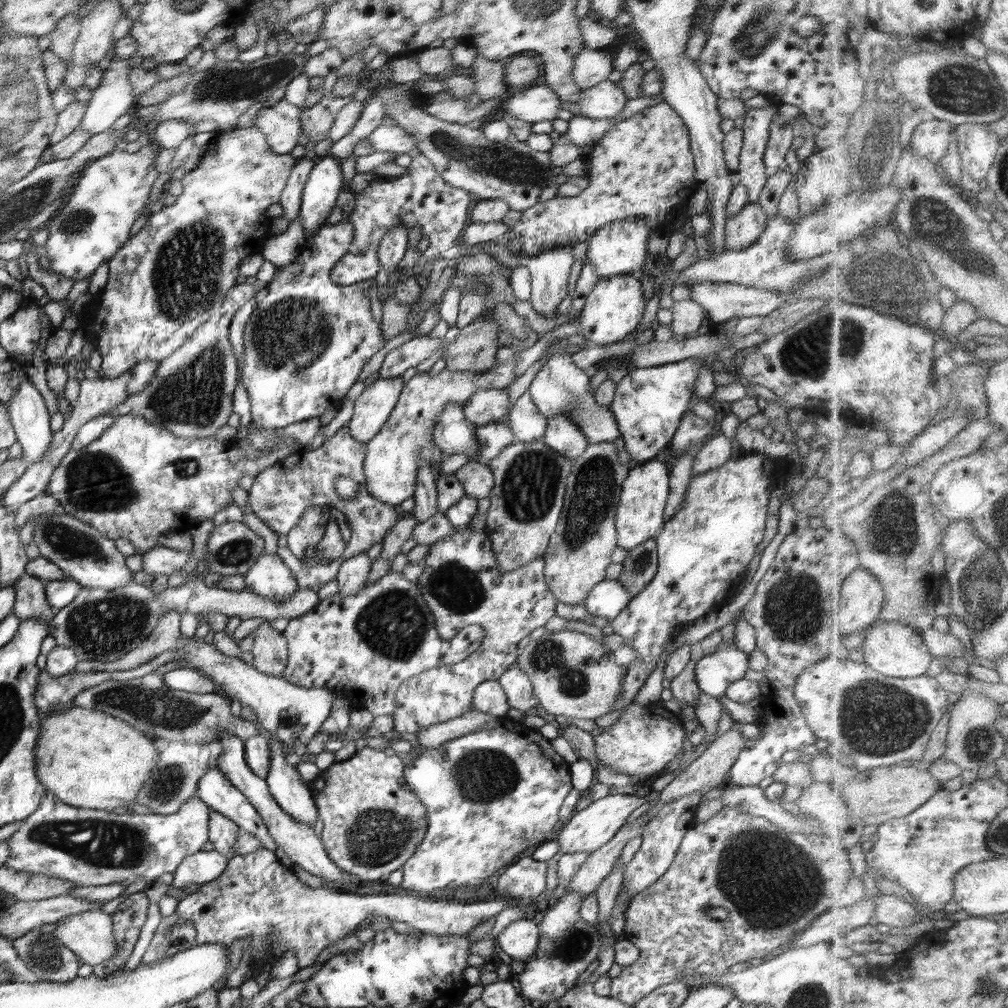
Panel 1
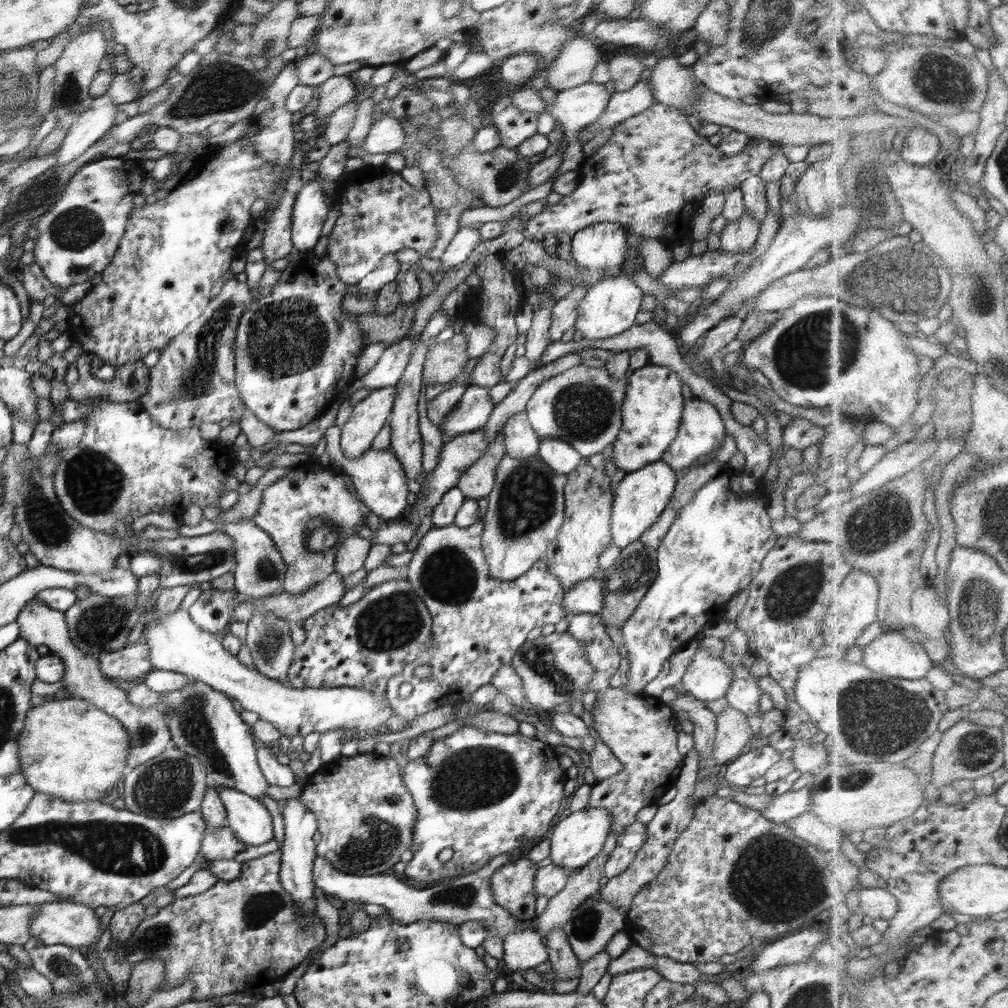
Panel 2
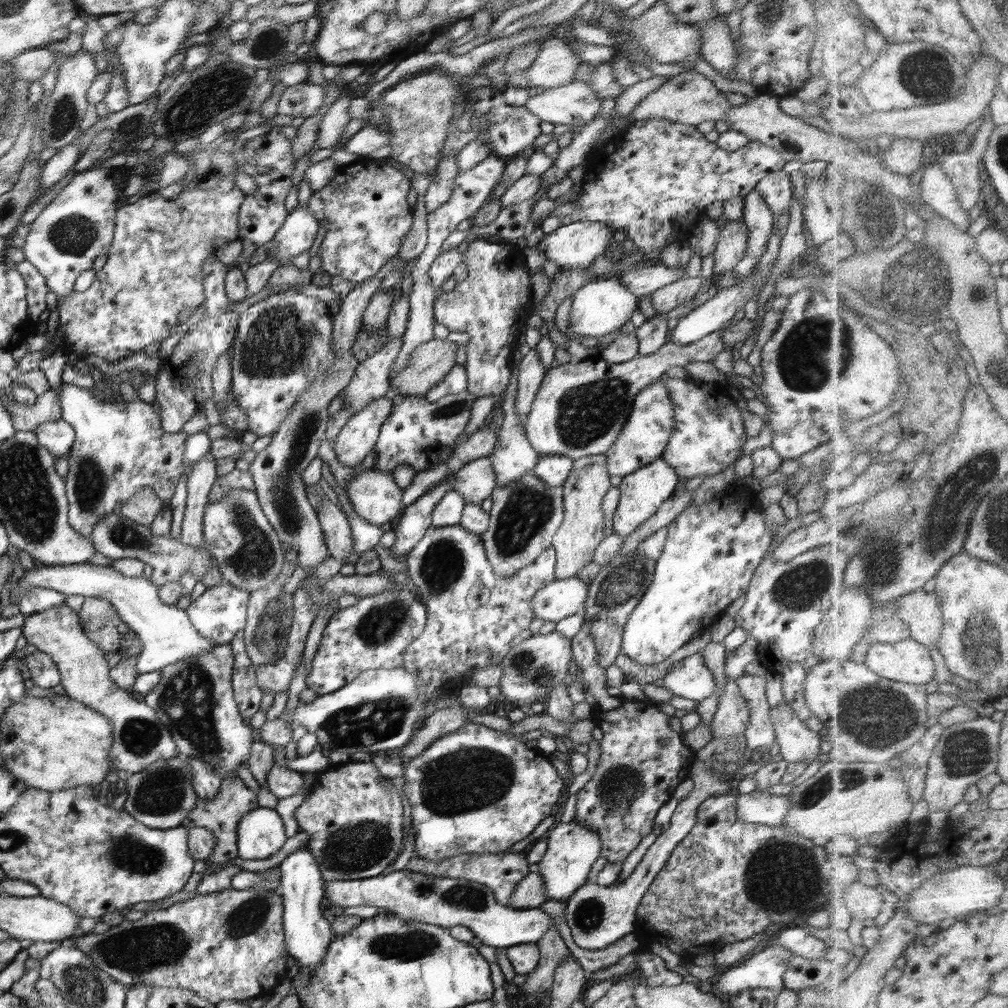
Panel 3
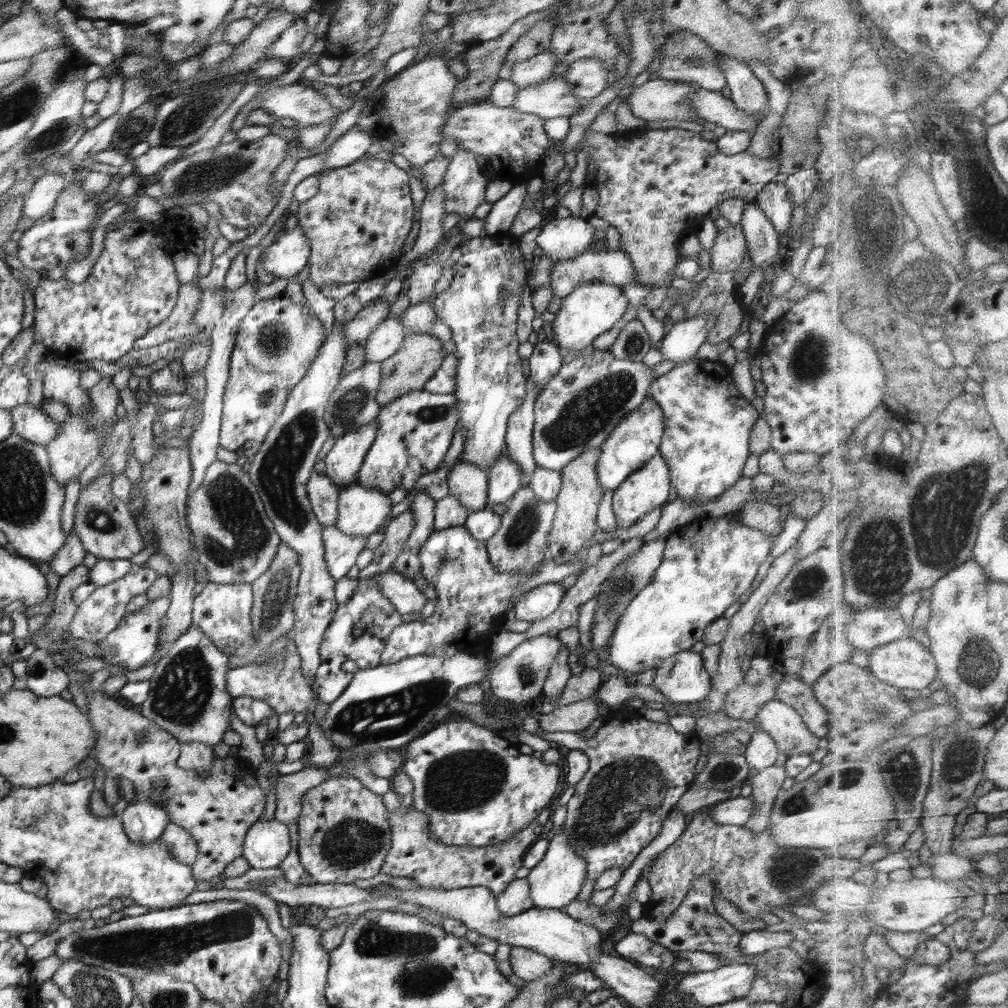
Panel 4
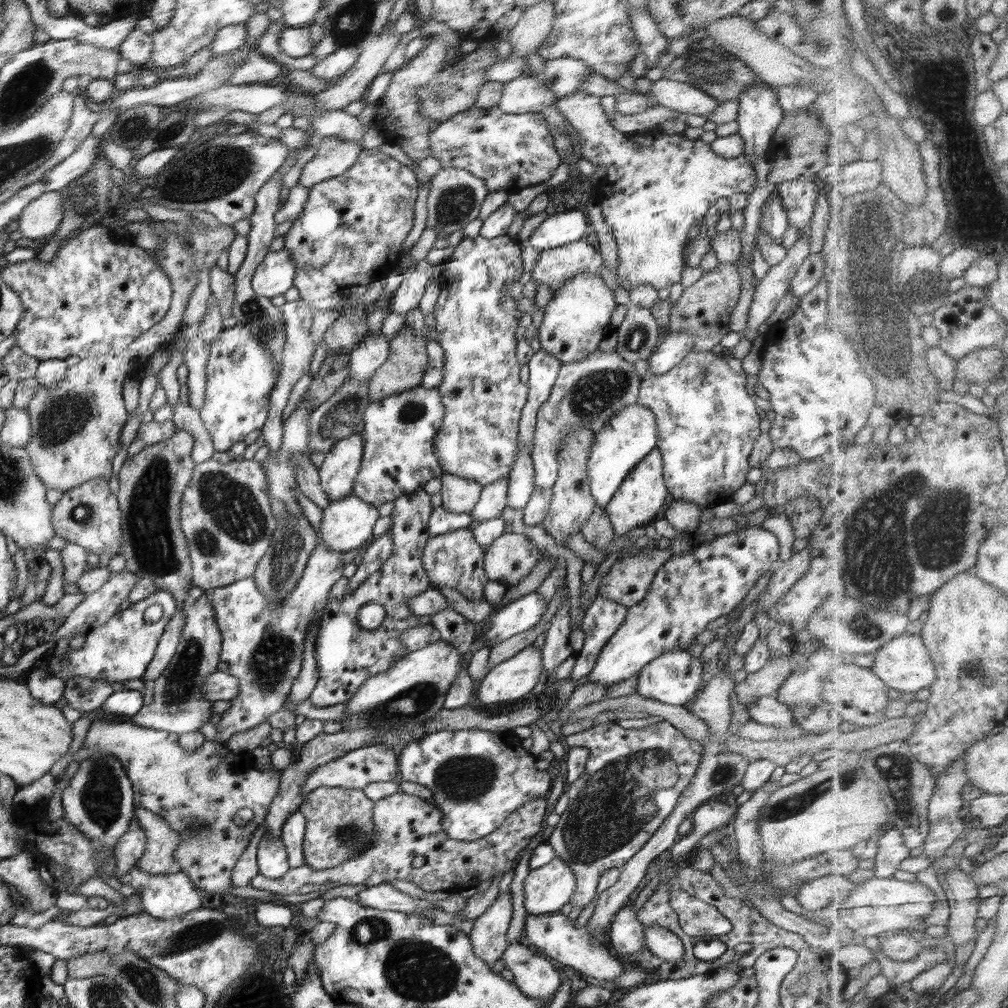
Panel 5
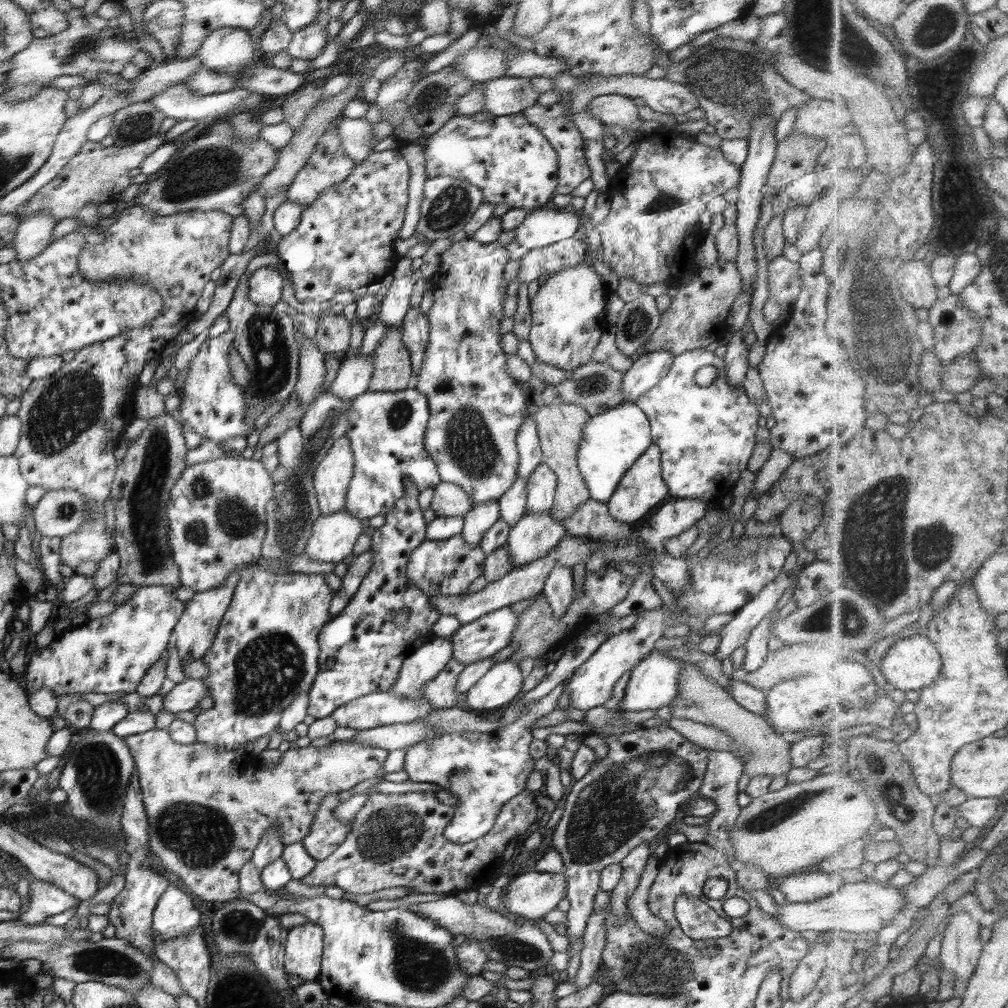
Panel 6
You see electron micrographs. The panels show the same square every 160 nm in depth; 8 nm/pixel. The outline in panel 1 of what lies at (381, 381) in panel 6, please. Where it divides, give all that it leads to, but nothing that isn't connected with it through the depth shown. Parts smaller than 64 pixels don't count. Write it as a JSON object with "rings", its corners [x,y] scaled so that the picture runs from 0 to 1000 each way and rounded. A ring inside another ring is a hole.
{"rings":[[[476,313],[468,321],[457,325],[452,337],[442,344],[441,365],[469,370],[484,368],[499,343],[494,338],[496,328],[492,318],[487,318],[484,313]]]}

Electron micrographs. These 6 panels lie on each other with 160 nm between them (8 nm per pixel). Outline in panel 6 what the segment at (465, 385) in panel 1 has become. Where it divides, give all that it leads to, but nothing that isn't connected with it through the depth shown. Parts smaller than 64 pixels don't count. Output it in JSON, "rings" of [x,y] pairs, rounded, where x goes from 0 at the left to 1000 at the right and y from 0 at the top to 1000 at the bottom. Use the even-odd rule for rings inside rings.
{"rings":[[[341,505],[327,512],[317,512],[310,521],[310,531],[306,533],[302,549],[315,558],[339,558],[343,552],[350,550],[351,541],[355,534],[361,530],[361,520],[359,519],[359,516],[353,515],[353,512],[349,512]]]}

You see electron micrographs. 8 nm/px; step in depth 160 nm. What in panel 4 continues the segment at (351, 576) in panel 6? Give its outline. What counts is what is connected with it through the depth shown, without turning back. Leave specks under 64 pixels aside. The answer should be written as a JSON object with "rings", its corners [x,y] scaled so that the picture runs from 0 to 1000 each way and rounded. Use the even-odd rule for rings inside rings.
{"rings":[[[403,507],[397,512],[390,514],[381,526],[381,536],[371,546],[371,554],[368,559],[357,565],[355,575],[361,576],[364,573],[385,567],[388,565],[391,556],[399,548],[407,529],[411,523],[411,512],[409,508]]]}

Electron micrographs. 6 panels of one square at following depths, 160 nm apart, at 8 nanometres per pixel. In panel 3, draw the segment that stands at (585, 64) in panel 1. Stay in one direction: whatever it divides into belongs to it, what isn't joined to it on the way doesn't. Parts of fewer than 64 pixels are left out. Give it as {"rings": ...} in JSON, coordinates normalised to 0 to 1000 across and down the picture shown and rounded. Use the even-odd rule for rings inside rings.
{"rings":[[[546,36],[539,40],[532,61],[520,73],[526,86],[554,87],[572,79],[571,70],[577,63],[561,39]]]}

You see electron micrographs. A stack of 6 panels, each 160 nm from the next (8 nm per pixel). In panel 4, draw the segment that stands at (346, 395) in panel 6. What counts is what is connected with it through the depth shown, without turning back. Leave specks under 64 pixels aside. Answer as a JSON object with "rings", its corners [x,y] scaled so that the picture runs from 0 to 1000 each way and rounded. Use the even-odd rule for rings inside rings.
{"rings":[[[397,314],[381,316],[361,340],[363,357],[378,360],[393,351],[399,345],[403,332]]]}

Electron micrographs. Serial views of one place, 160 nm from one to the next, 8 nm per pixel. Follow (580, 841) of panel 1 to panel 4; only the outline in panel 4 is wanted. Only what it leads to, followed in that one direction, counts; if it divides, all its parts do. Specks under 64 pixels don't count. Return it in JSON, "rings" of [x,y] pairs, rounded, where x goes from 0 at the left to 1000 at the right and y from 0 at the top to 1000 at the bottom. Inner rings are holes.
{"rings":[[[552,822],[546,827],[545,838],[538,853],[530,861],[527,861],[521,872],[525,877],[526,891],[530,900],[559,902],[575,887],[575,882],[579,879],[581,871],[580,851],[575,849],[564,836],[563,828]]]}

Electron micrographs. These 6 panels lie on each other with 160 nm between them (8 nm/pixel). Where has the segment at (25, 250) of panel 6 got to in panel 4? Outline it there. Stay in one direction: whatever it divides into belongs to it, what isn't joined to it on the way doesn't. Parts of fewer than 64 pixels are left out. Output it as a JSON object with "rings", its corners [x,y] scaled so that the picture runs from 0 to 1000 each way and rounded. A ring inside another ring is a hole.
{"rings":[[[46,172],[37,178],[32,188],[24,194],[23,212],[34,219],[44,216],[55,205],[56,197],[64,187],[63,179],[62,172]]]}

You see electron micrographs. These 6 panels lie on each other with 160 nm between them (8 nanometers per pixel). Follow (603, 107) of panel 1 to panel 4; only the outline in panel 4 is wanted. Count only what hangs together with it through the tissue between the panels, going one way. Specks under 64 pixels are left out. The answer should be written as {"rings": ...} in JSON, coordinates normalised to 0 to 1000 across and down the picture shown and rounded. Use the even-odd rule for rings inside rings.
{"rings":[[[548,75],[547,77],[539,79],[536,83],[529,83],[522,87],[515,87],[509,106],[513,107],[512,109],[516,109],[516,111],[531,114],[540,119],[564,119],[574,106],[574,97],[567,93],[564,83],[558,77],[558,75]]]}

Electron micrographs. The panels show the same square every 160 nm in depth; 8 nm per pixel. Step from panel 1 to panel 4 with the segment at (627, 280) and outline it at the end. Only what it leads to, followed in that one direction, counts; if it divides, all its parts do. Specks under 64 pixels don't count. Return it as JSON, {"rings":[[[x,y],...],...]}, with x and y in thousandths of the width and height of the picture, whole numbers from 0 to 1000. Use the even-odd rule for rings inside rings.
{"rings":[[[591,279],[576,280],[563,294],[558,296],[558,305],[549,320],[550,343],[564,348],[585,343],[595,331],[609,325],[609,321],[619,313],[623,302],[615,285]]]}

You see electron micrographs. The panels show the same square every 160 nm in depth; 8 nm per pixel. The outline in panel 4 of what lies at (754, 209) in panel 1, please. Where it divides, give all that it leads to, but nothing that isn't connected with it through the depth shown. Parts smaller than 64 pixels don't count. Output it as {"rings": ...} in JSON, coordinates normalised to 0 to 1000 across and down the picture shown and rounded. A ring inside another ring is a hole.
{"rings":[[[733,222],[713,228],[705,250],[706,271],[730,269],[741,250],[741,238]]]}

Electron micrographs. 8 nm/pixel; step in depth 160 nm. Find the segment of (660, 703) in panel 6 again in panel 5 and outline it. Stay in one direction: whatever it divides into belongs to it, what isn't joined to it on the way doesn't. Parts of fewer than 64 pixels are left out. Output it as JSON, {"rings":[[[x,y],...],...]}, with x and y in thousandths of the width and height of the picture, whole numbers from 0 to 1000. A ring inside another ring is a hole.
{"rings":[[[684,646],[661,647],[644,657],[634,667],[632,687],[639,692],[646,692],[662,699],[675,700],[688,694],[692,687],[698,669],[699,658]]]}

